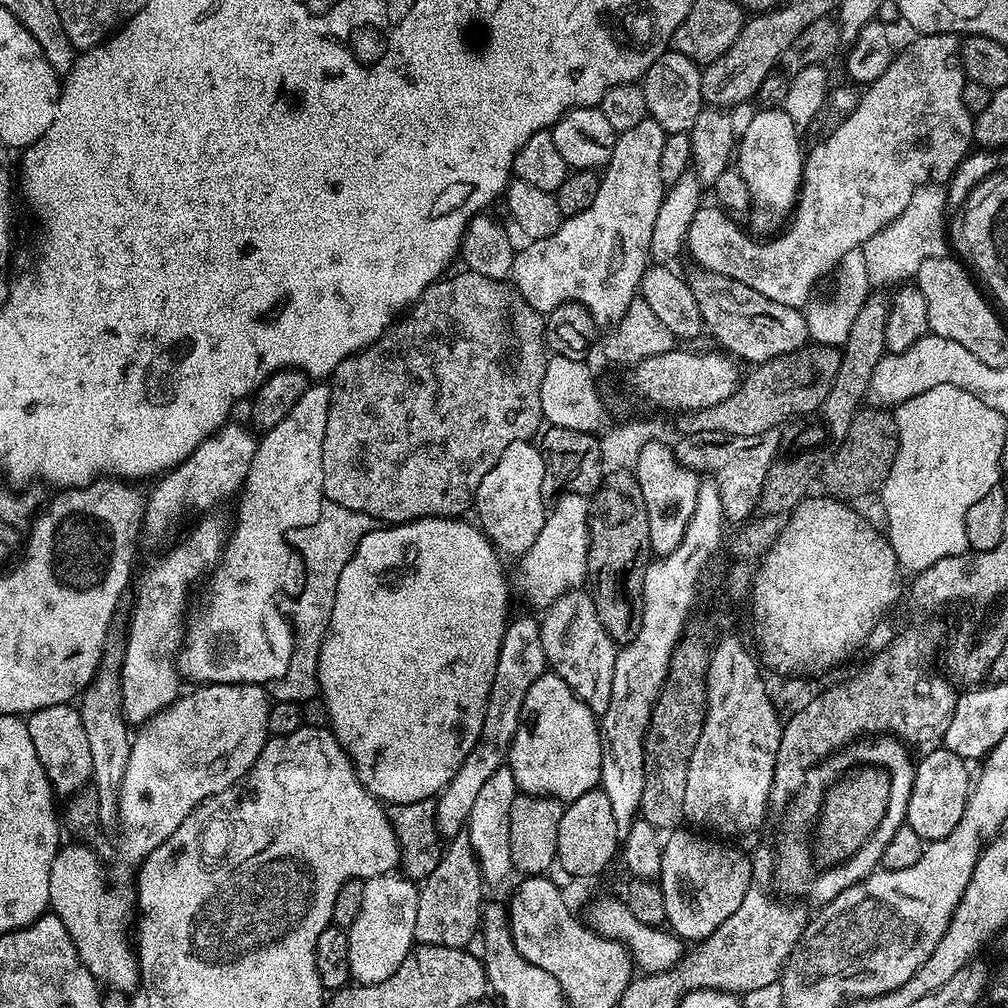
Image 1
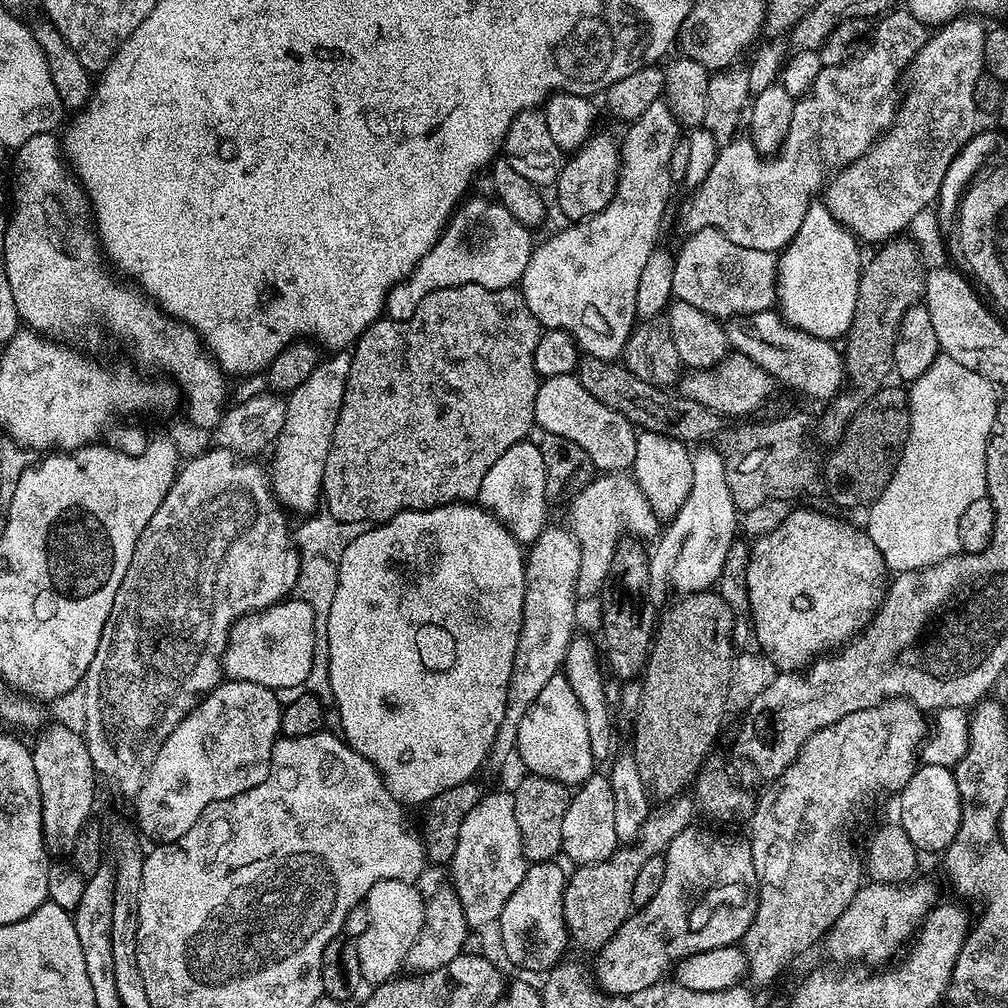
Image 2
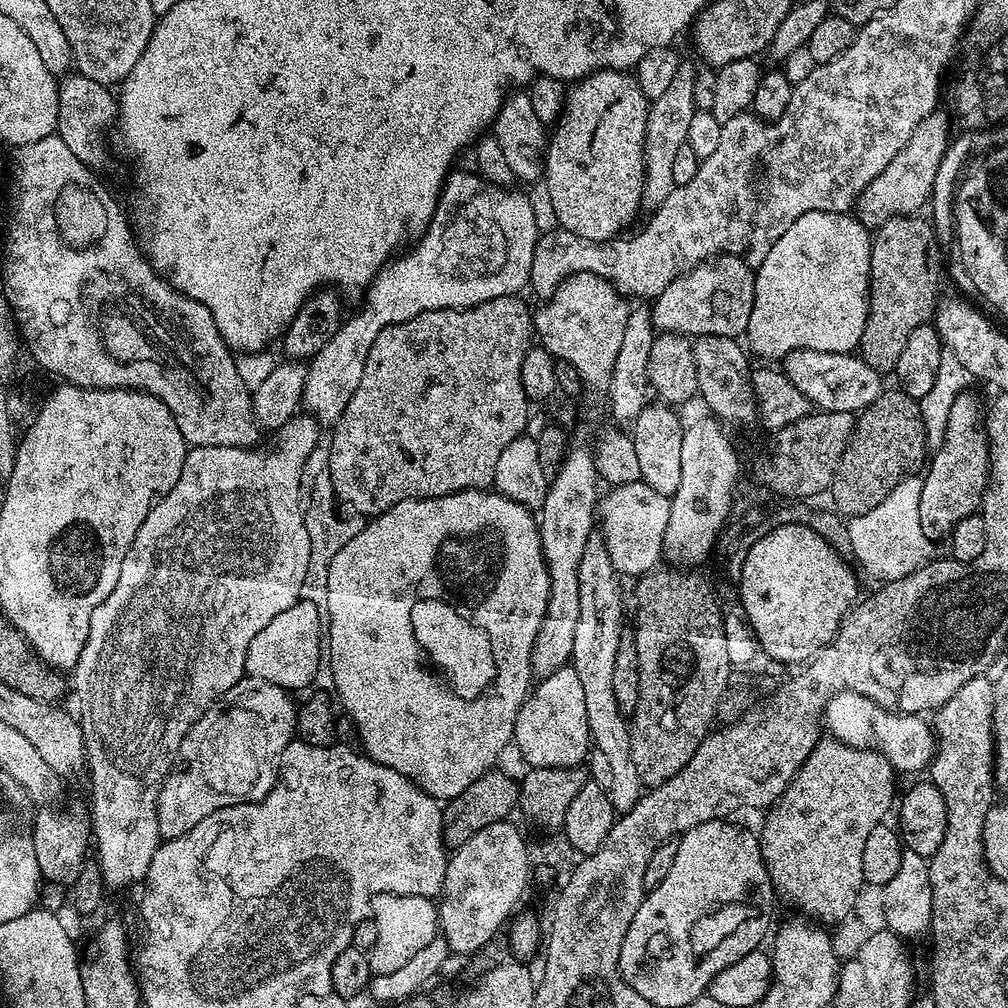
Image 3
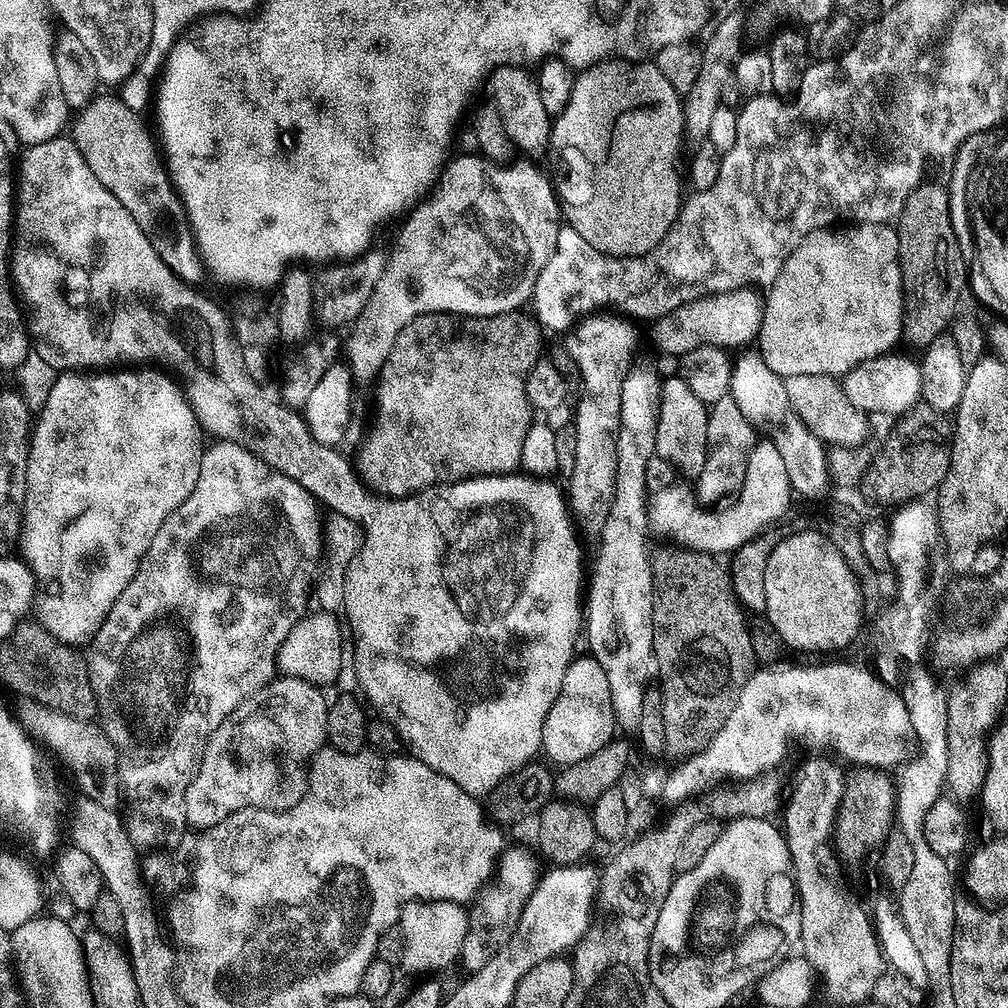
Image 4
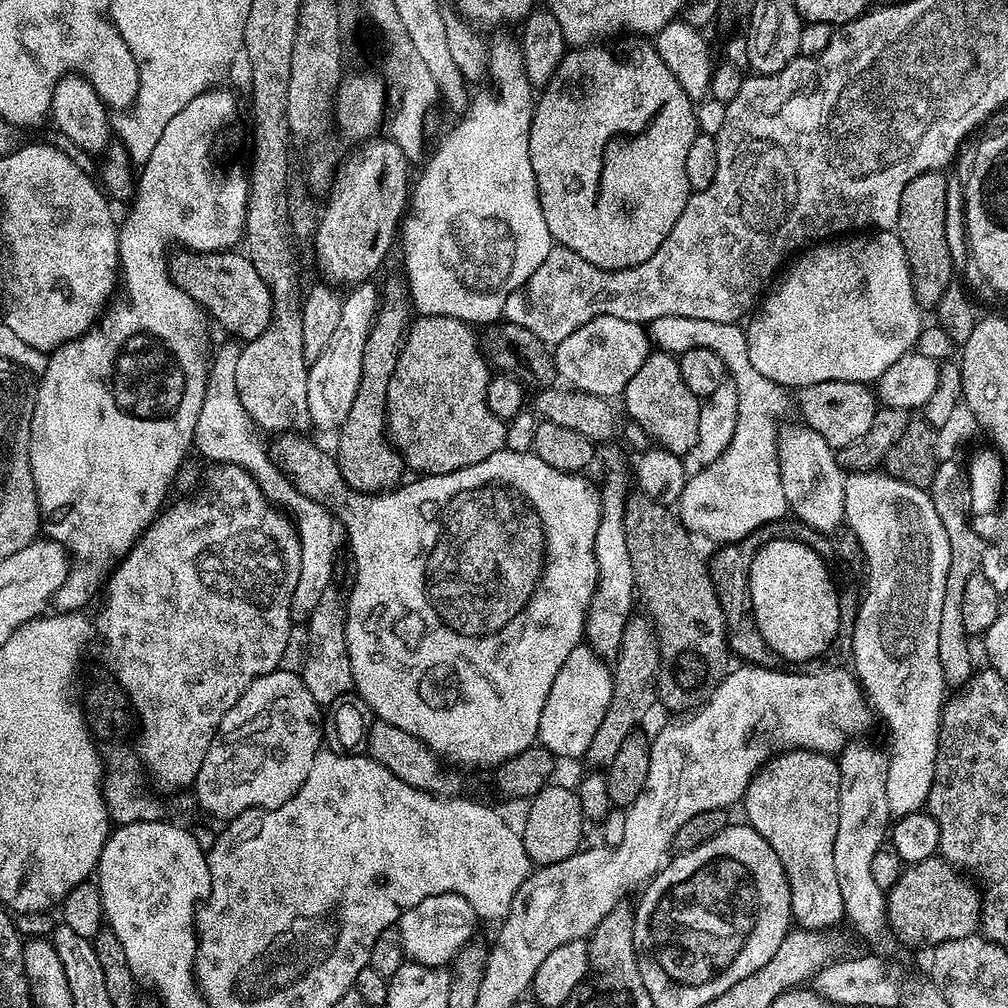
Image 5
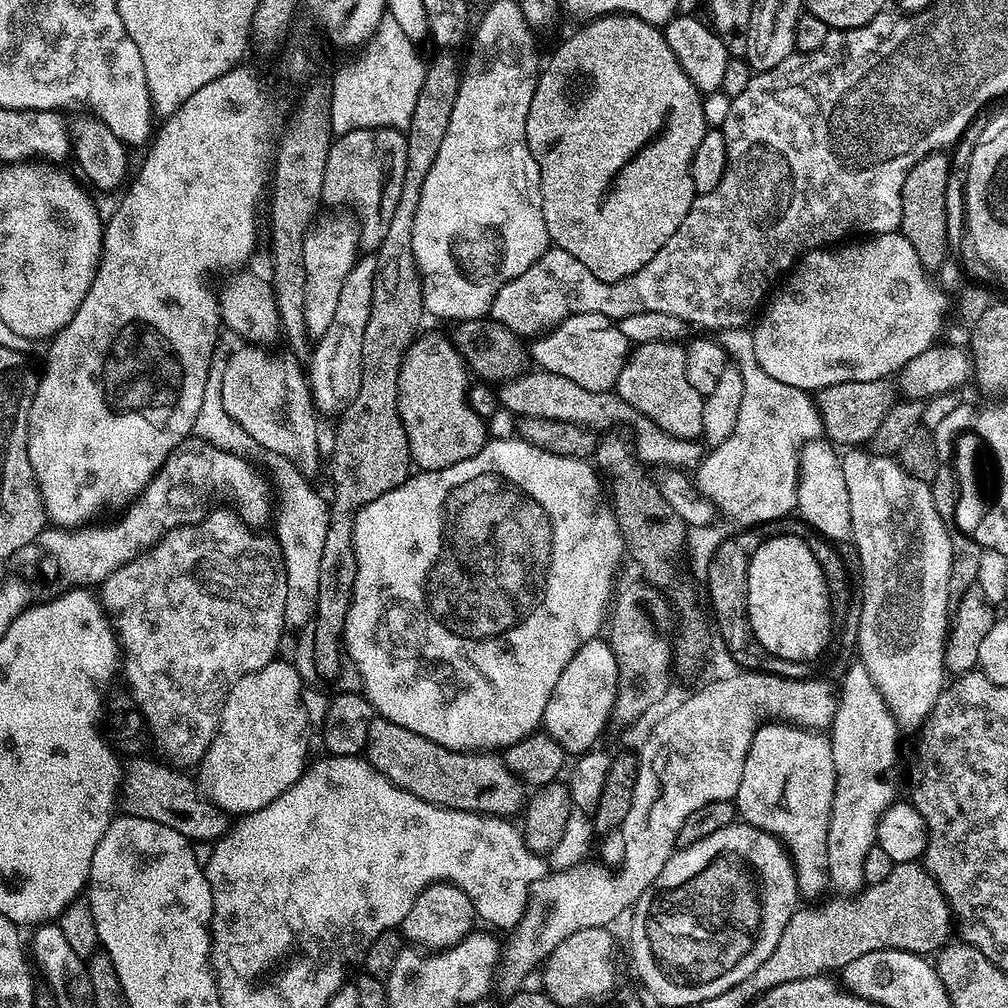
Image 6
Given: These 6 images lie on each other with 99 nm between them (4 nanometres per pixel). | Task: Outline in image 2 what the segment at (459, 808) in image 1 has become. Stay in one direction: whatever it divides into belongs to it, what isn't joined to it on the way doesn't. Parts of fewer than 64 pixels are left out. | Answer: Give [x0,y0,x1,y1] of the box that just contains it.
[490,526,580,764]

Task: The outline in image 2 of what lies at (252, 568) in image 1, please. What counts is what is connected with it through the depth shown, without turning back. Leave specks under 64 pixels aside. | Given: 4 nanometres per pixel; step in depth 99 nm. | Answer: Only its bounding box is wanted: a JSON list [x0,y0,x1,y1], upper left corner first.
[223,350,351,690]

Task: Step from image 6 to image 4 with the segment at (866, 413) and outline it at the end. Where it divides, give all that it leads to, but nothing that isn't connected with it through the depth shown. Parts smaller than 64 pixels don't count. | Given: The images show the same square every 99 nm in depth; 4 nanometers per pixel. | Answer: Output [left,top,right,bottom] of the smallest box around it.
[783,374,868,449]

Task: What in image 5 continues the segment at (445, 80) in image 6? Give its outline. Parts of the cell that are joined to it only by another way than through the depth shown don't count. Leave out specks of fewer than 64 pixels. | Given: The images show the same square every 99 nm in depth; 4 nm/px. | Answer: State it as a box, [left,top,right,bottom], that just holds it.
[334,275,414,494]

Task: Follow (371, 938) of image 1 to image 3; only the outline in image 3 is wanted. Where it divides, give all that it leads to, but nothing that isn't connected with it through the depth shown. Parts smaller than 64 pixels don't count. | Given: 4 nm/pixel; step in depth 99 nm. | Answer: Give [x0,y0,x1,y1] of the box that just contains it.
[368,896,438,976]

